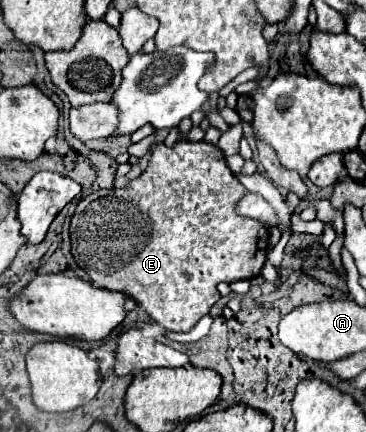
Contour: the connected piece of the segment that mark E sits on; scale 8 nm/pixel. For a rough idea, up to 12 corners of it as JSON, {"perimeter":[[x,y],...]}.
{"perimeter":[[207,142],[83,198],[71,254],[189,332],[269,226]]}

